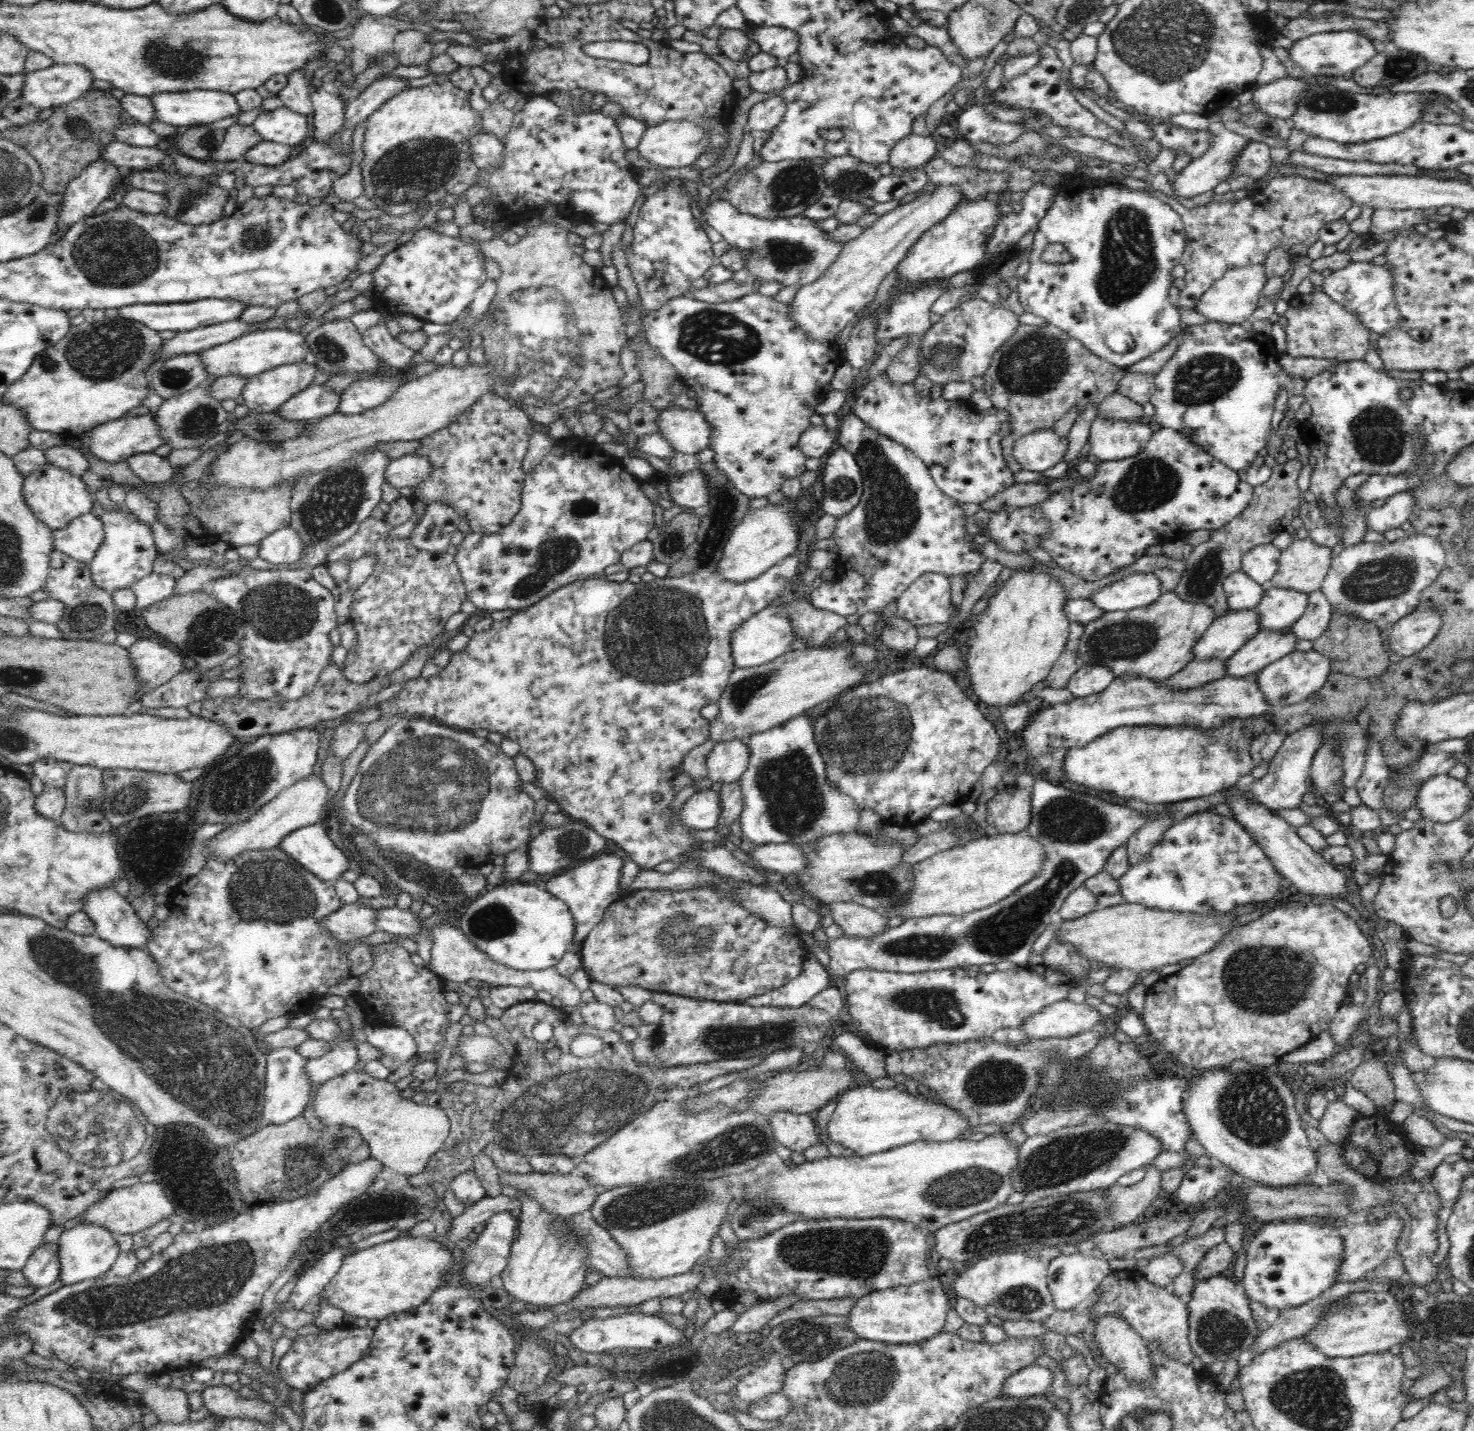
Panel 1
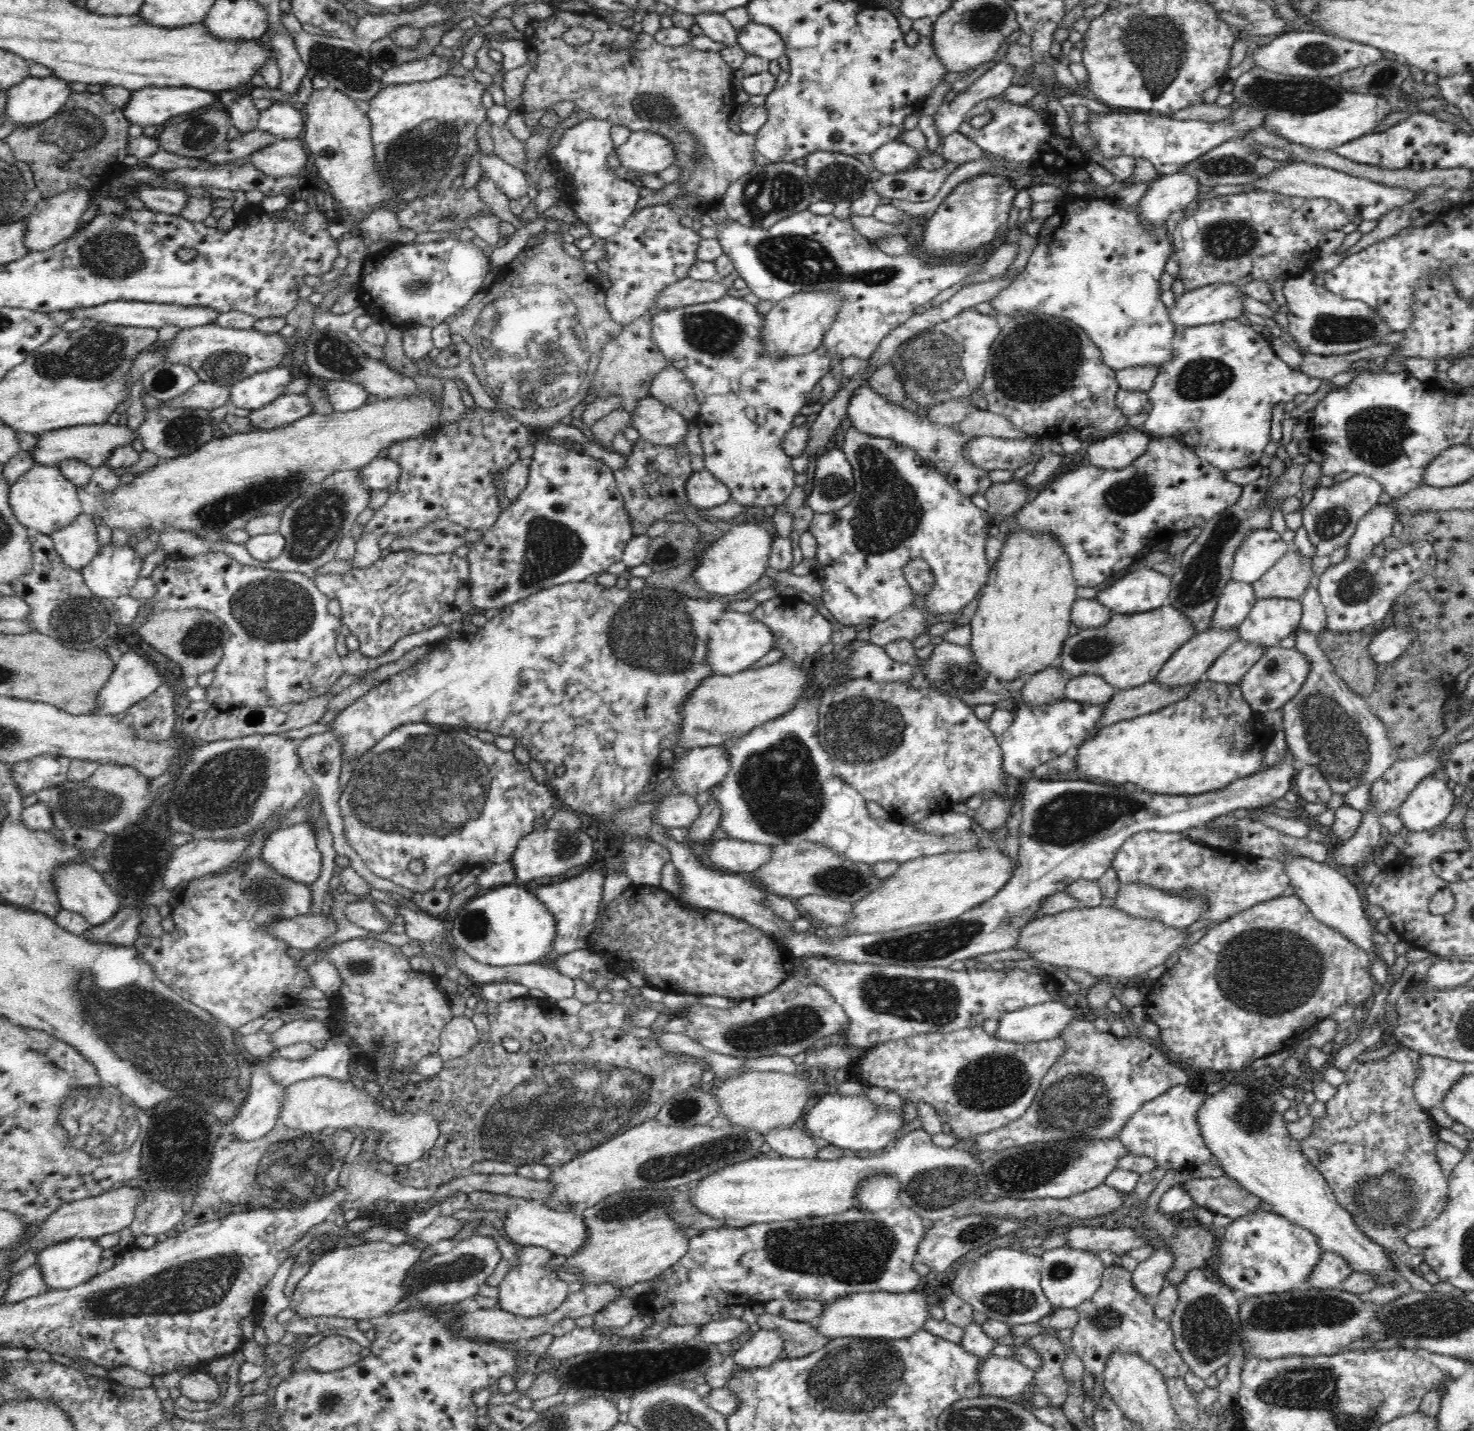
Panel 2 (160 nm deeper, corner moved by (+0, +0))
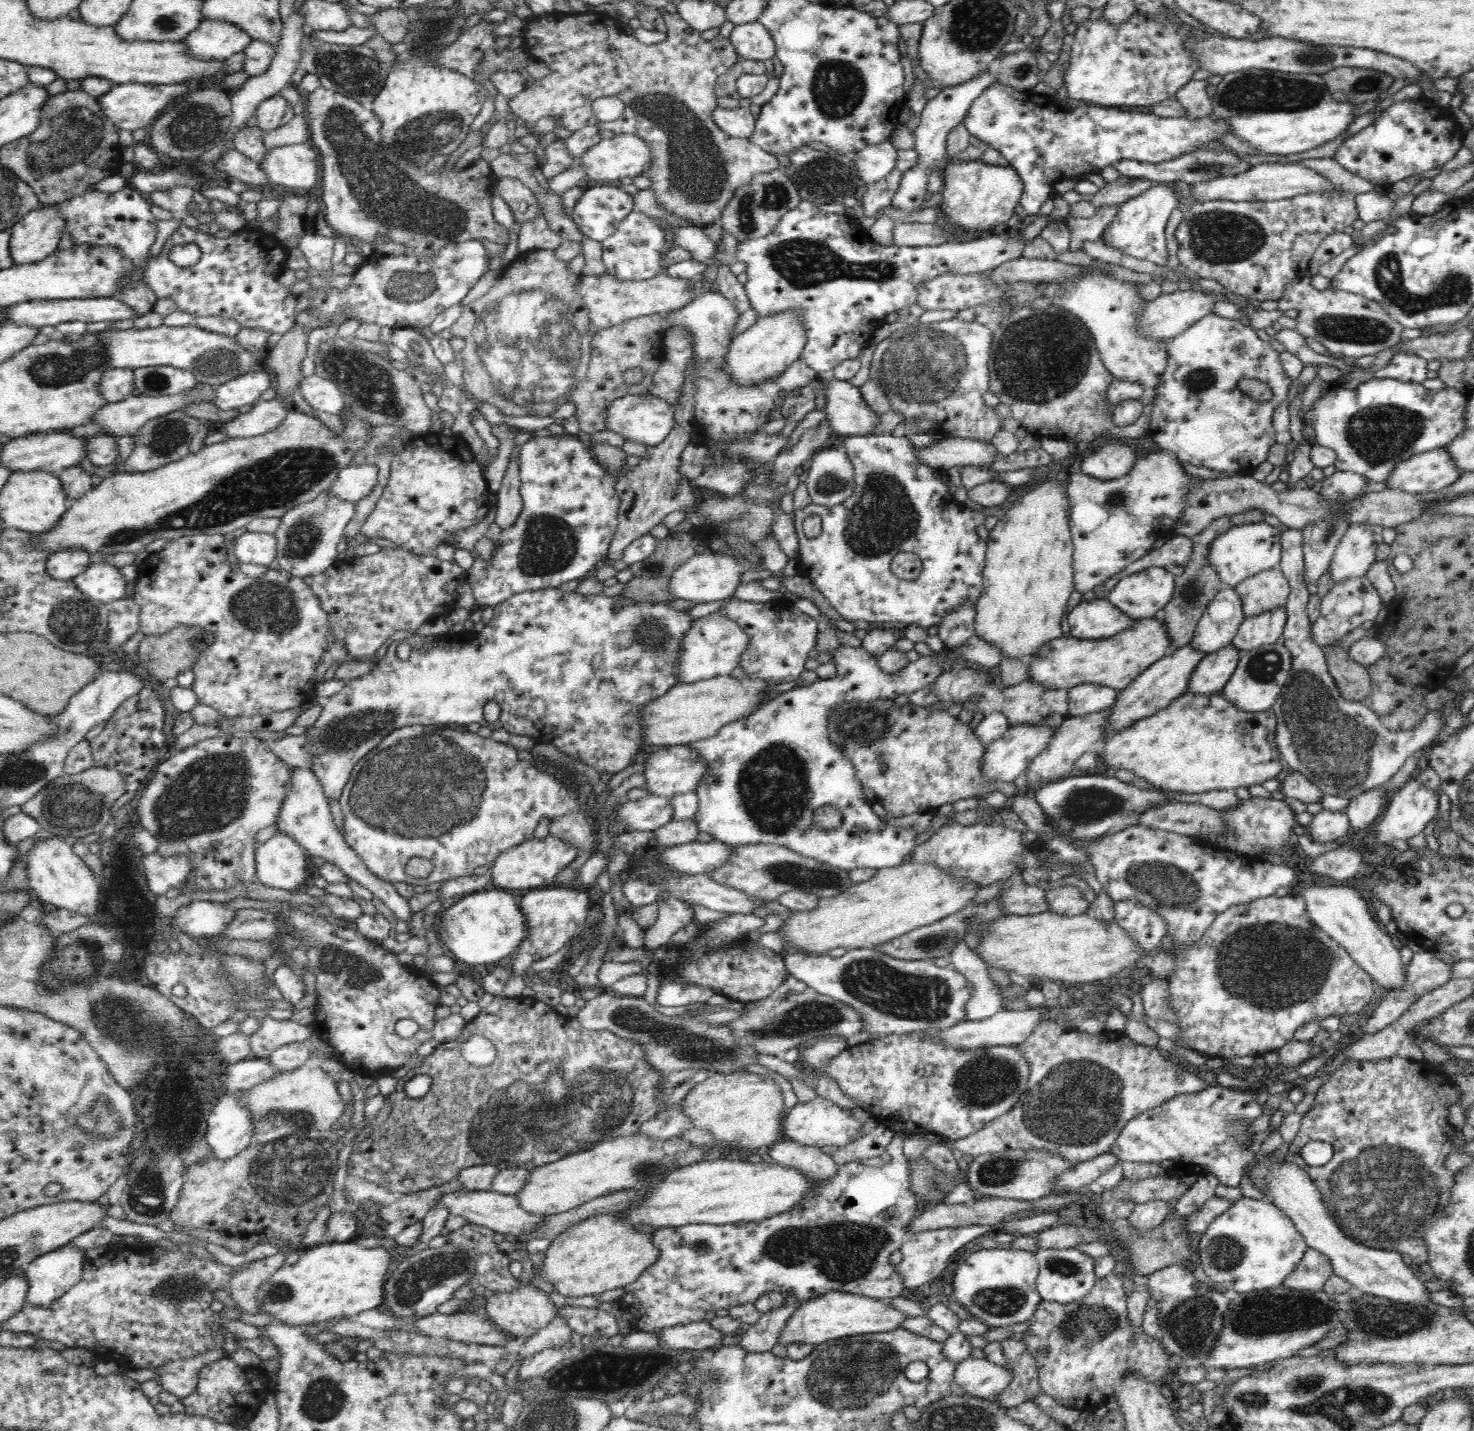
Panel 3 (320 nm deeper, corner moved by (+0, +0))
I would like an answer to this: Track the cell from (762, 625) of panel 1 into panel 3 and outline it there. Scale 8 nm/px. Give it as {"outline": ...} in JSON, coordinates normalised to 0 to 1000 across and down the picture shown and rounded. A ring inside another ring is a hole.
{"outline":[[[485,428],[469,435],[462,447],[462,458],[459,464],[459,477],[469,477],[486,472],[495,472],[501,465],[502,458],[507,452],[507,444],[493,430]]]}

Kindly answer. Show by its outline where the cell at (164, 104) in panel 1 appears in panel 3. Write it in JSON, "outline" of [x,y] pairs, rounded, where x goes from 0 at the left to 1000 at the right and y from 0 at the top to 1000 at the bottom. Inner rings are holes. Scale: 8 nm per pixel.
{"outline":[[[76,58],[75,62],[66,69],[68,75],[71,78],[71,81],[82,91],[90,92],[94,89],[101,89],[102,86],[106,84],[106,80],[109,80],[114,73],[128,65],[126,59],[80,59]]]}

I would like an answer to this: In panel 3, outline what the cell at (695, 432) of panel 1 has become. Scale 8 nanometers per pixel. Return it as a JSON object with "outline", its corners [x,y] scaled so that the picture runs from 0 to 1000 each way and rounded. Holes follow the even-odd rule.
{"outline":[[[444,275],[422,277],[415,280],[410,289],[410,299],[423,305],[424,307],[434,309],[438,312],[447,311],[457,299],[458,285],[453,281],[448,280]]]}

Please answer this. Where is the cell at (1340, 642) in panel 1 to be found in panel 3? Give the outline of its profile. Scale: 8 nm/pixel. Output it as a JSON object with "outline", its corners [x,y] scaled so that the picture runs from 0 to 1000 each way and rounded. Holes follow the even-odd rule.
{"outline":[[[908,450],[898,451],[899,459],[901,463],[902,470],[906,475],[909,485],[916,491],[925,490],[930,483],[931,476],[929,472],[929,466],[927,464],[921,464],[919,461],[915,460],[915,453],[912,454]]]}

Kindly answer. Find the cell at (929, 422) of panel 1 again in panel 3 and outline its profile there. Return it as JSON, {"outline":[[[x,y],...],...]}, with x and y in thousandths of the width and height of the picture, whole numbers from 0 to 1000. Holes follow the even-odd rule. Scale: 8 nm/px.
{"outline":[[[556,263],[552,266],[554,274],[559,272],[560,292],[565,302],[571,305],[577,305],[589,304],[589,302],[593,301],[597,289],[589,286],[583,271],[573,266],[563,265],[562,268],[559,268]]]}

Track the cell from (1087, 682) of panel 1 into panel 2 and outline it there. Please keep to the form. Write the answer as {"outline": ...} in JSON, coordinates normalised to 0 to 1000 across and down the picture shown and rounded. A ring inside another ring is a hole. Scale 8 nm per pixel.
{"outline":[[[733,471],[725,474],[723,488],[733,492],[750,492],[757,481],[747,472]]]}

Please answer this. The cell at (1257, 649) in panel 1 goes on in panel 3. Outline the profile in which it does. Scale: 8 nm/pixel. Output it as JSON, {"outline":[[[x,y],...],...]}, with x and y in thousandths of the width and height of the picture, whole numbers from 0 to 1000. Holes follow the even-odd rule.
{"outline":[[[836,451],[830,451],[825,456],[817,458],[811,465],[804,484],[824,485],[829,484],[830,479],[839,468],[842,455]]]}

